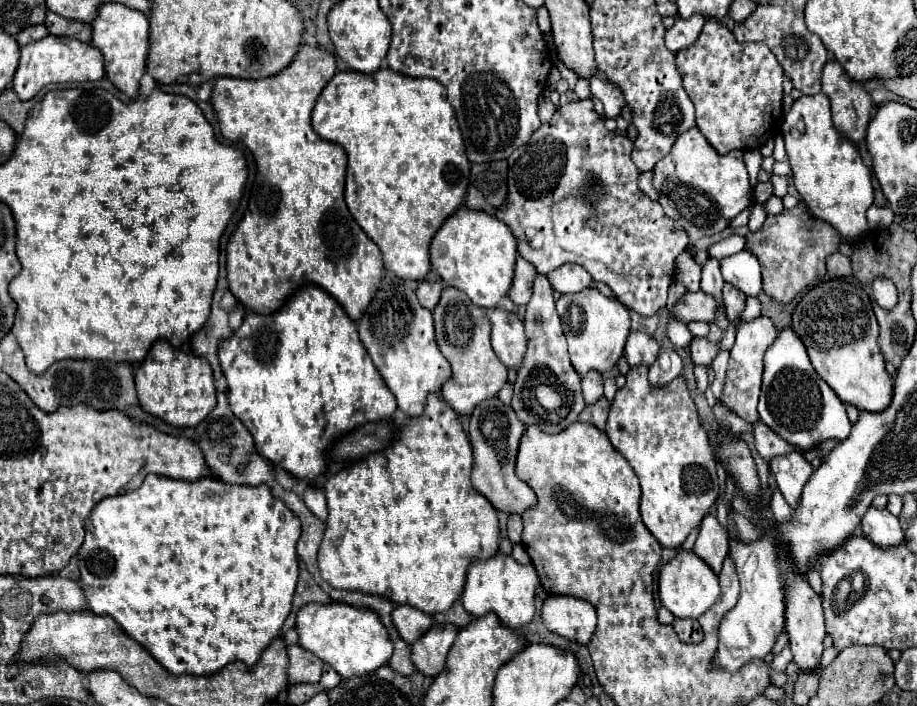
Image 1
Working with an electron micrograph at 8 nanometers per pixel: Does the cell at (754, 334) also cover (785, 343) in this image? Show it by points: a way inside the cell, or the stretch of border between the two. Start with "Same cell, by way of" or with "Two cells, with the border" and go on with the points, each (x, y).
Two cells, with the border (759, 419), (757, 406), (761, 395), (764, 368), (763, 358), (770, 345), (776, 340), (778, 332)

